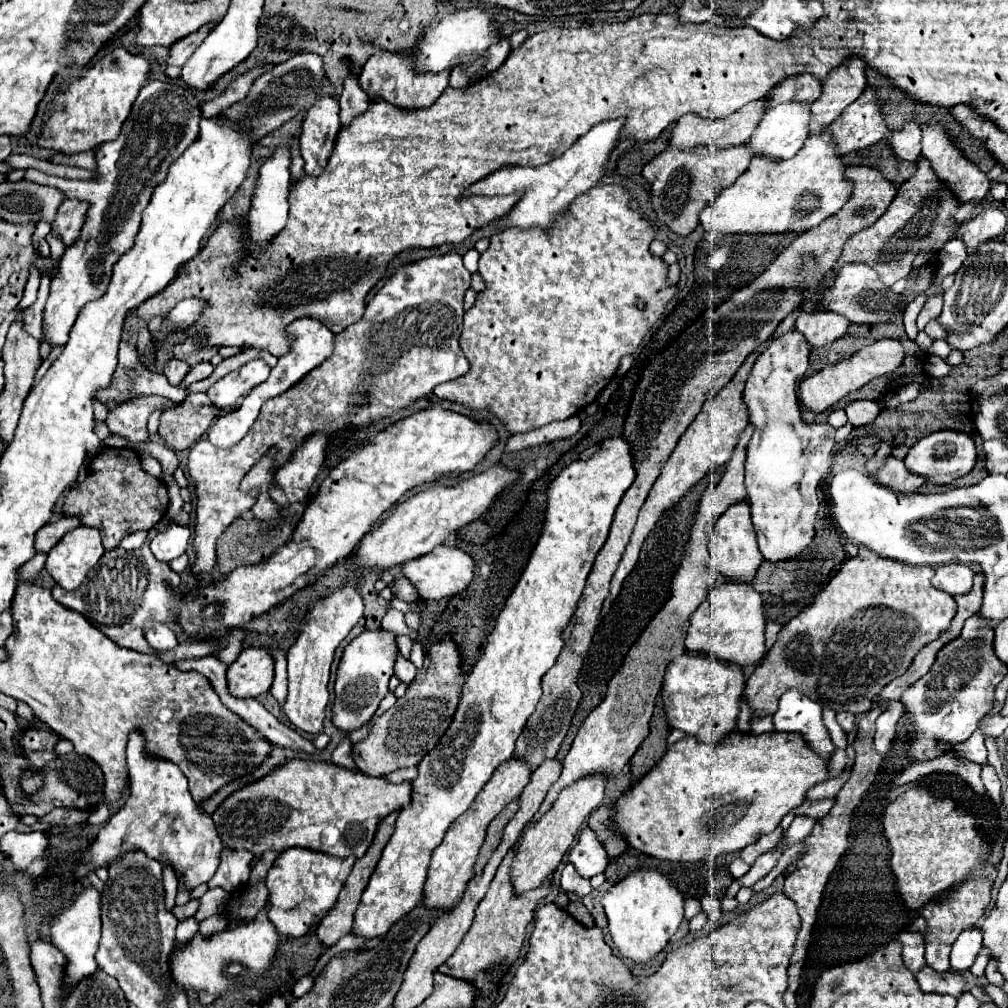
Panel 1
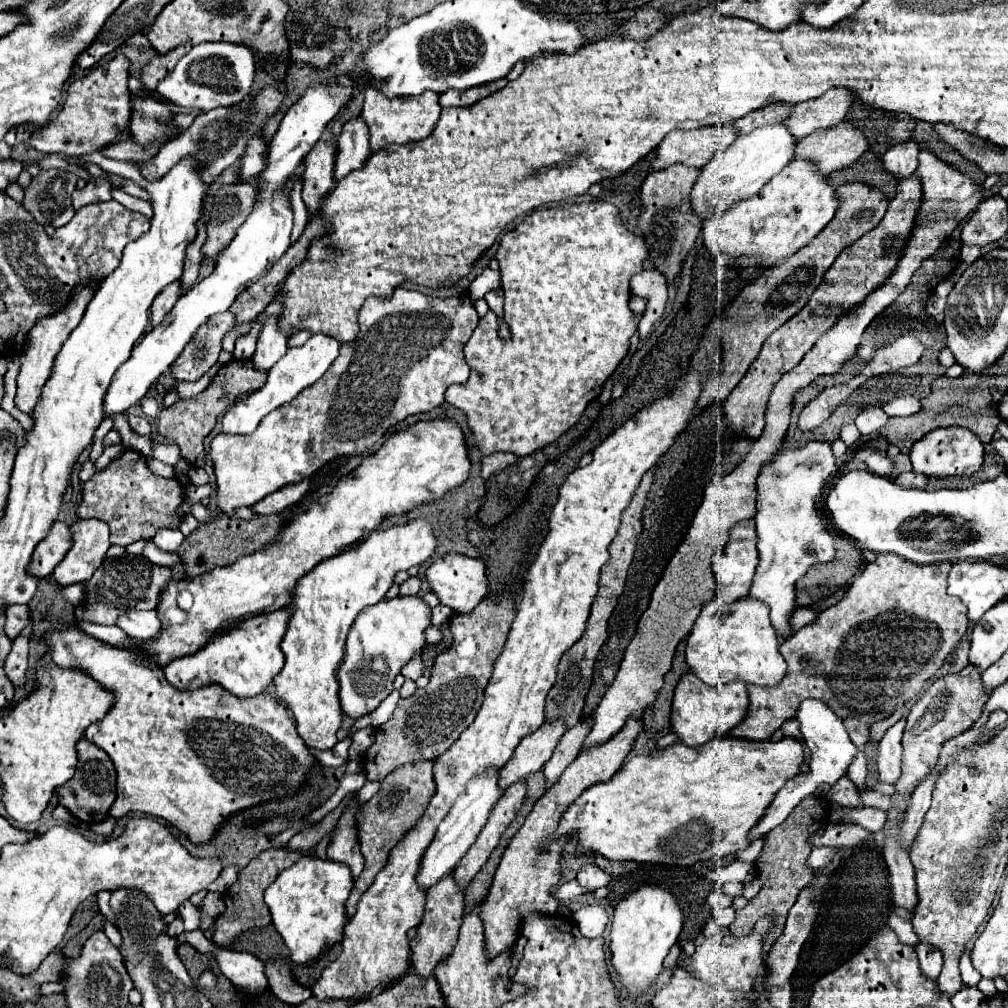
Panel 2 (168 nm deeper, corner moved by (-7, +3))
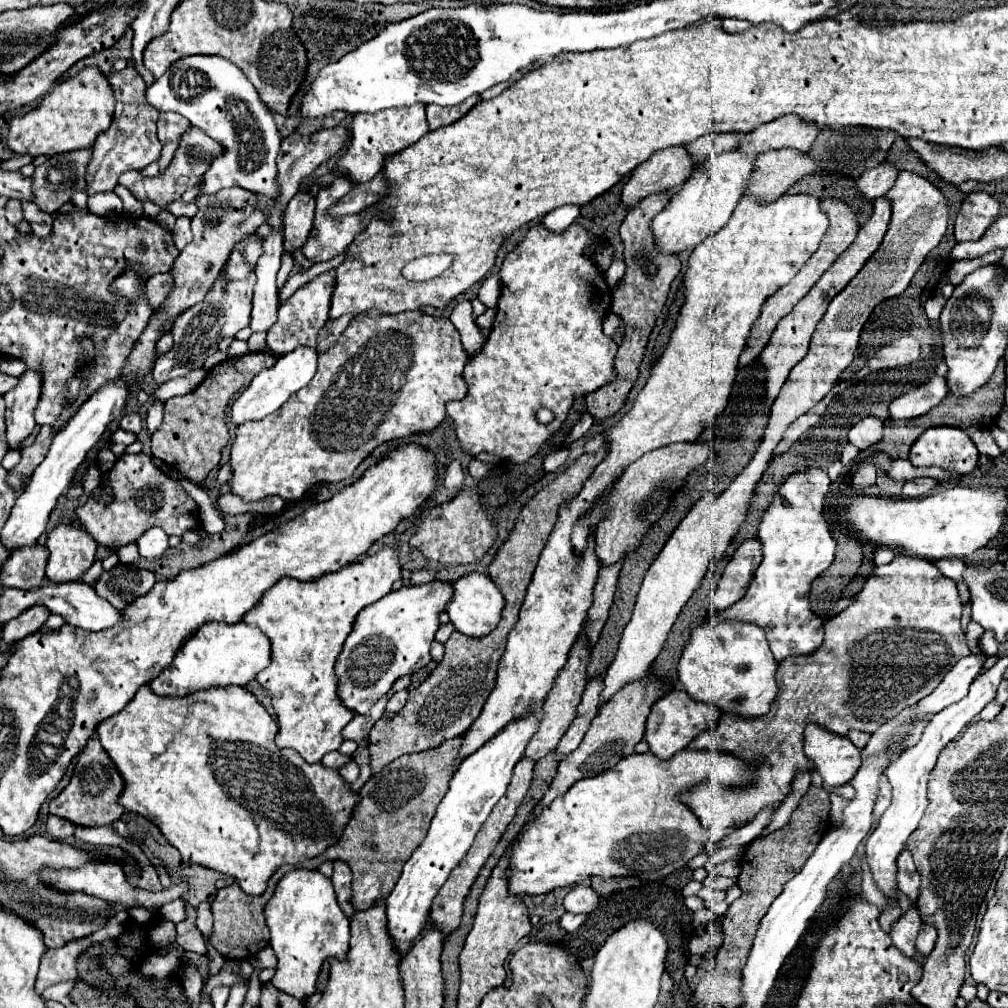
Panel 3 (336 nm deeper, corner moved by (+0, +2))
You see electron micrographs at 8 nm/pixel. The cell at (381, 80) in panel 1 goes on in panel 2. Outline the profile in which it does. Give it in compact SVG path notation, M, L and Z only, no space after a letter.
M367 84L365 88L365 104L363 104L363 120L369 126L371 132L371 150L379 150L387 144L407 144L407 142L415 142L415 140L423 140L427 138L441 114L441 104L439 104L439 96L435 96L435 92L423 92L423 96L411 96L411 100L403 100L403 98L395 98L395 100L387 100L387 96L383 96L383 92L379 92L379 88L371 88L371 84Z

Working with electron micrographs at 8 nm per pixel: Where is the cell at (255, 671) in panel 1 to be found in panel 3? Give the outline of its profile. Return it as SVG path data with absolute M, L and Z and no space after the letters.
M206 621L184 645L178 649L174 661L150 683L150 689L158 695L184 697L200 689L214 685L248 685L254 677L270 663L270 641L268 637L246 623L218 623Z

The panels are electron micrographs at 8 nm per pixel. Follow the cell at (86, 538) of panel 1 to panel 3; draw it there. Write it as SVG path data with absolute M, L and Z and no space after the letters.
M56 525L46 539L46 577L52 583L78 581L94 563L96 541L78 527Z

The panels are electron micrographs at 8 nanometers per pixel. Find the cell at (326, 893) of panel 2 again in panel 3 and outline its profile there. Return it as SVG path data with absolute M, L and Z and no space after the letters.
M294 869L286 873L280 879L276 893L268 901L264 913L270 927L270 947L278 959L278 969L272 977L272 983L276 989L304 1003L316 993L316 979L322 963L330 957L340 961L346 959L350 921L336 901L332 881L320 871L308 869Z

